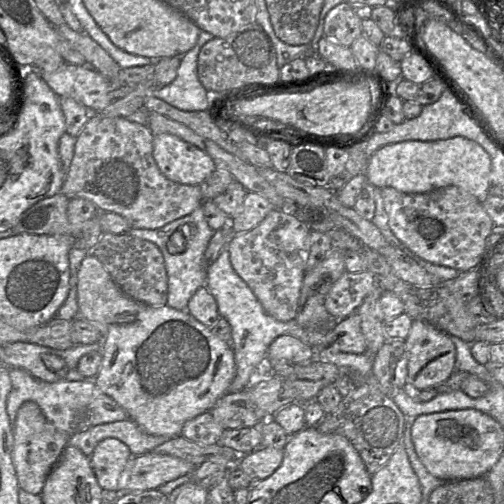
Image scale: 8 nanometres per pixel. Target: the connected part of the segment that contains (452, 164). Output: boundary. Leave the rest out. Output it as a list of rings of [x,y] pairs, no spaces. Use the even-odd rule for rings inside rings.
[[[462,136],[434,141],[410,140],[388,144],[368,159],[366,179],[375,187],[392,187],[408,194],[426,193],[457,186],[474,195],[482,204],[489,195],[491,157],[477,142]]]

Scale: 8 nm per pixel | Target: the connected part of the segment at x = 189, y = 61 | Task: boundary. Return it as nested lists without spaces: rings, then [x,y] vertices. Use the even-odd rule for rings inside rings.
[[[201,30],[195,46],[181,57],[175,80],[164,87],[156,87],[151,95],[183,111],[210,112],[208,91],[199,81],[197,62],[203,45],[213,38],[213,34]]]

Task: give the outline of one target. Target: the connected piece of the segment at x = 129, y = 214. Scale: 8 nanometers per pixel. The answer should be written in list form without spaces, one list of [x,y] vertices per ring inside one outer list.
[[[91,114],[76,137],[72,162],[61,187],[69,199],[83,198],[94,203],[99,212],[113,212],[124,217],[133,229],[158,229],[191,214],[205,201],[199,185],[183,185],[167,179],[153,157],[154,135],[147,125],[131,122],[124,117]]]

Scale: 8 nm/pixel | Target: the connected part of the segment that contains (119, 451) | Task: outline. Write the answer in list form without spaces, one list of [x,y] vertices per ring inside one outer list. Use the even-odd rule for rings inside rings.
[[[106,438],[96,445],[90,463],[103,490],[118,491],[119,477],[131,458],[128,446],[116,438]]]

